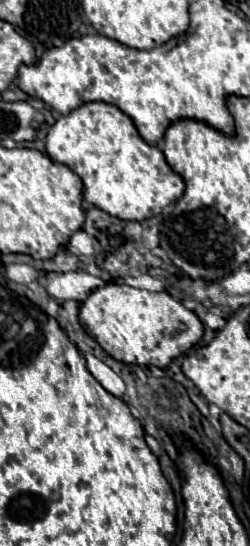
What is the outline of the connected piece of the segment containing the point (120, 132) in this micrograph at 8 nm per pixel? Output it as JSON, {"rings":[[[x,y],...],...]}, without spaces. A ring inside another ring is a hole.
{"rings":[[[87,102],[73,112],[61,116],[53,128],[47,134],[45,140],[47,154],[53,162],[69,166],[83,182],[83,200],[97,206],[99,210],[107,212],[109,216],[115,216],[122,221],[139,221],[153,218],[161,214],[161,210],[171,204],[173,200],[183,196],[185,182],[179,174],[171,170],[171,166],[165,162],[163,152],[157,146],[147,144],[137,128],[133,126],[133,120],[123,114],[117,106],[105,104],[105,102]]]}

